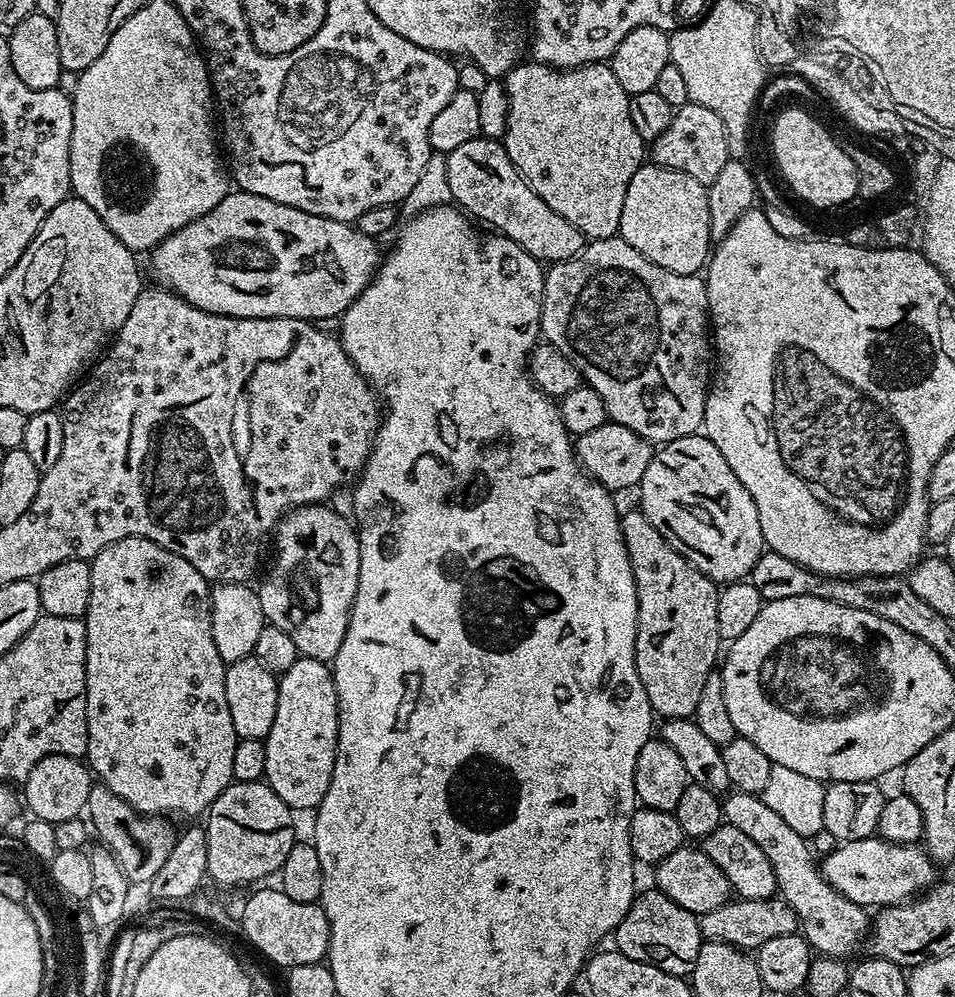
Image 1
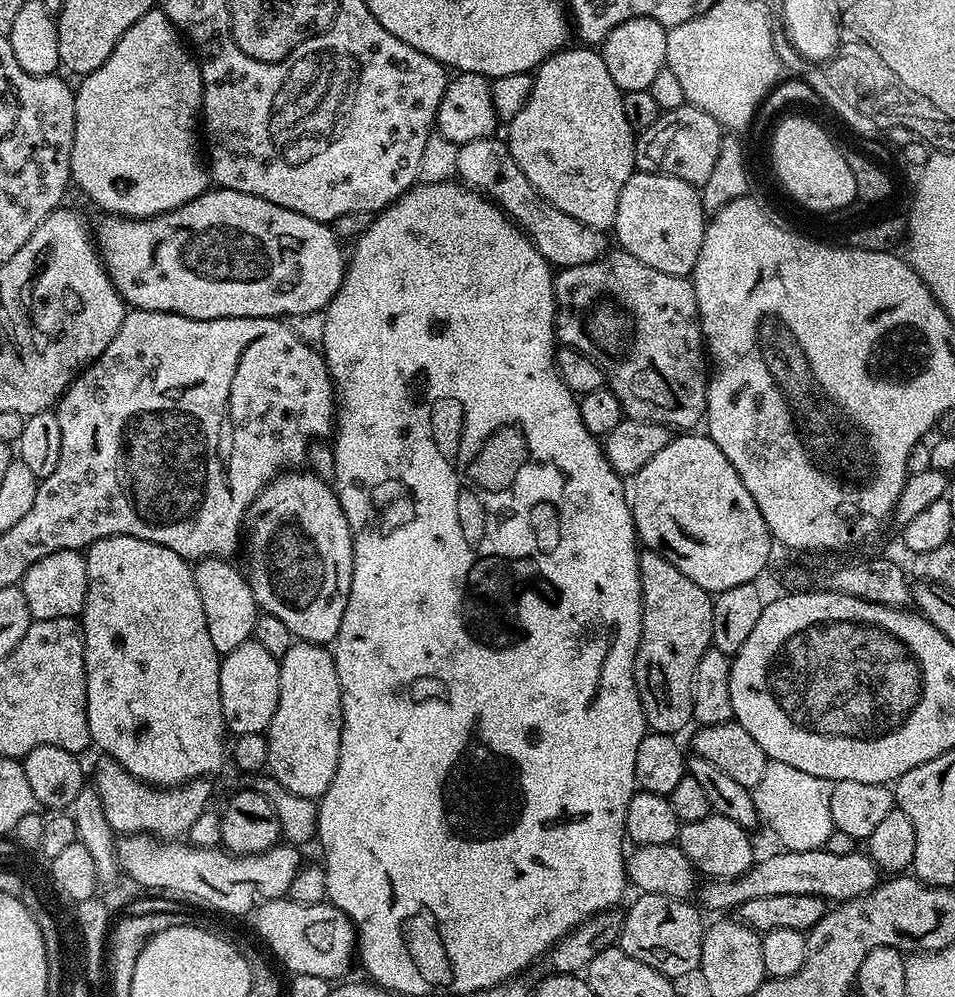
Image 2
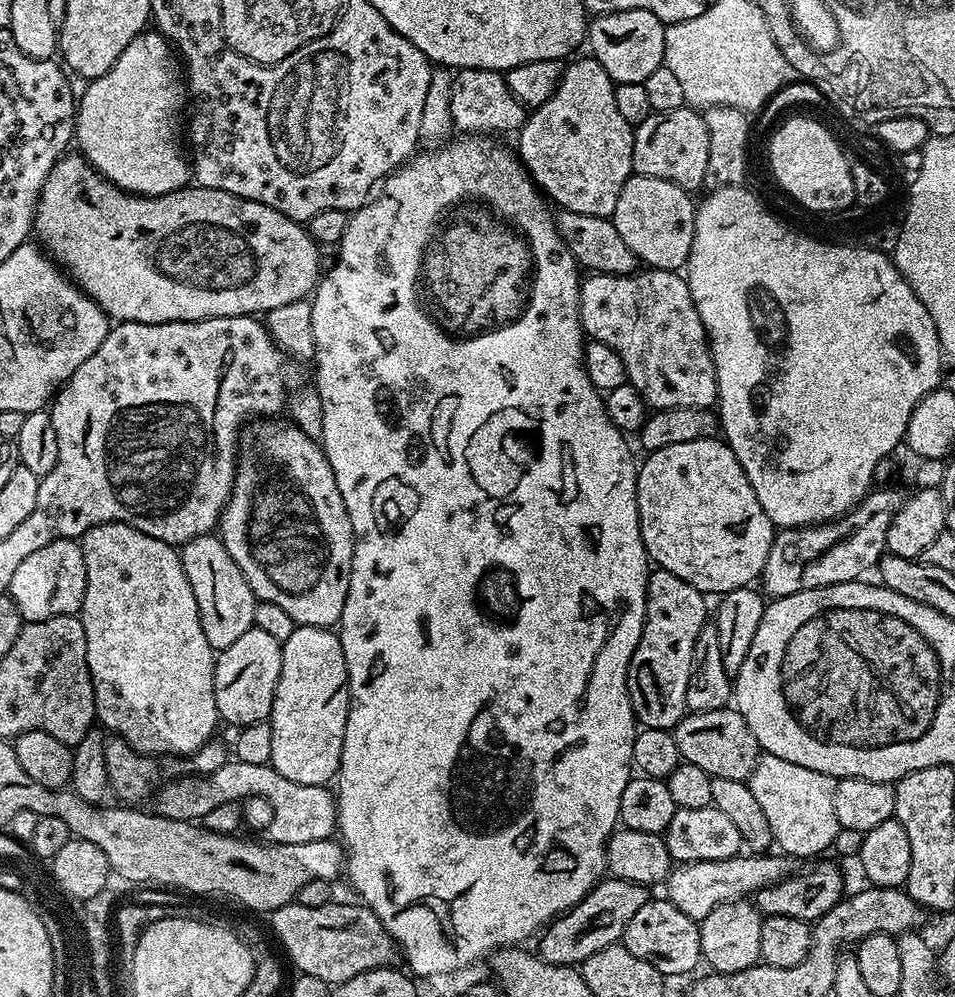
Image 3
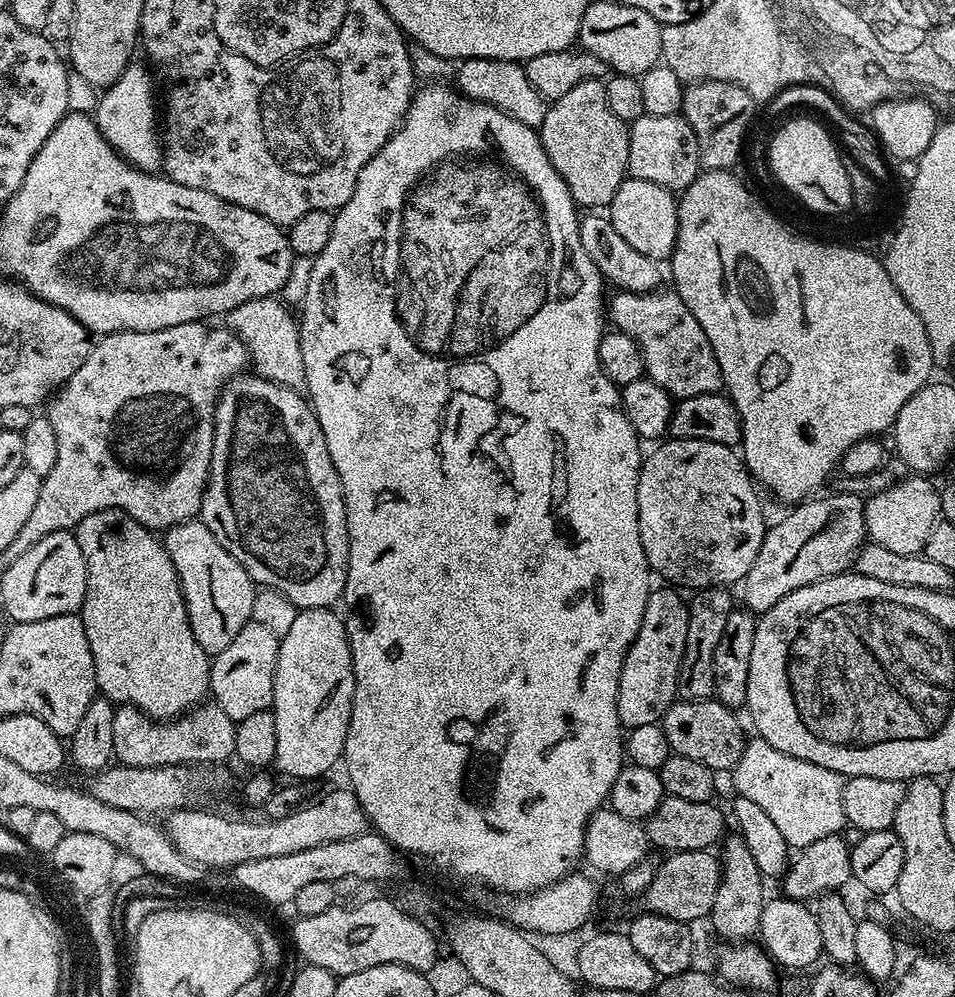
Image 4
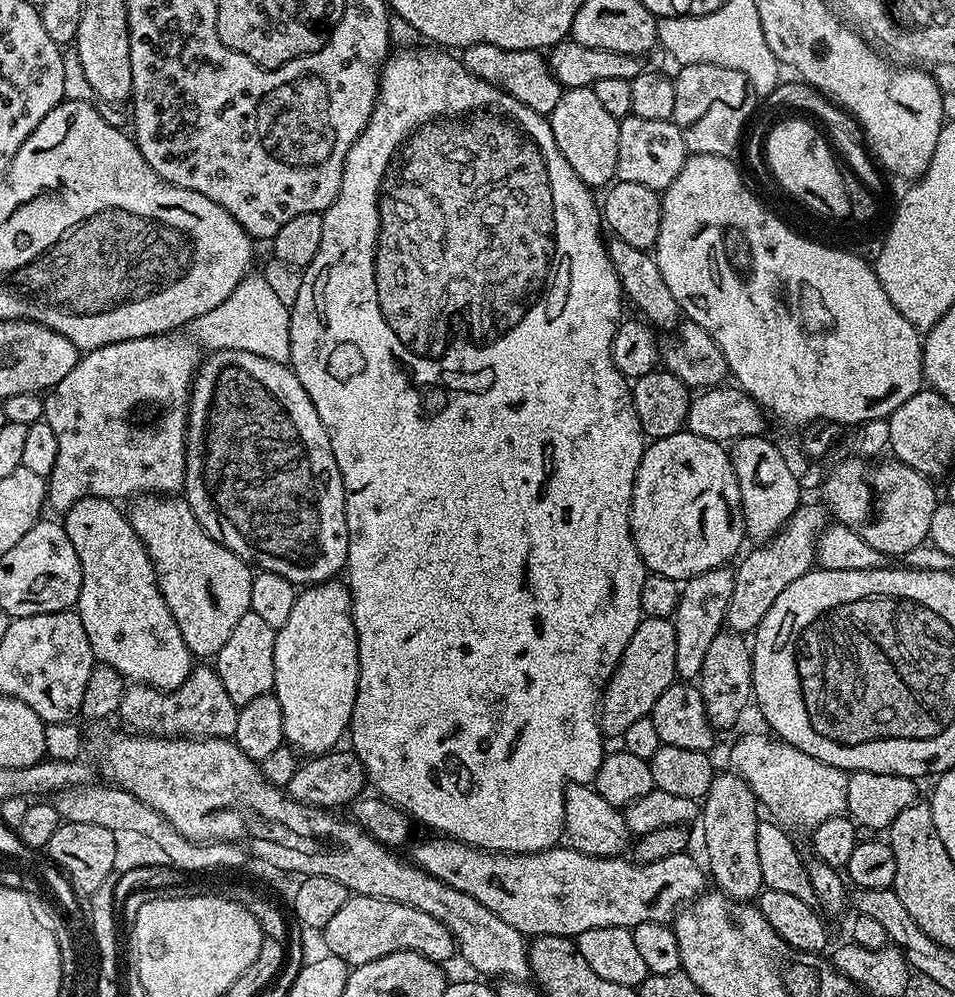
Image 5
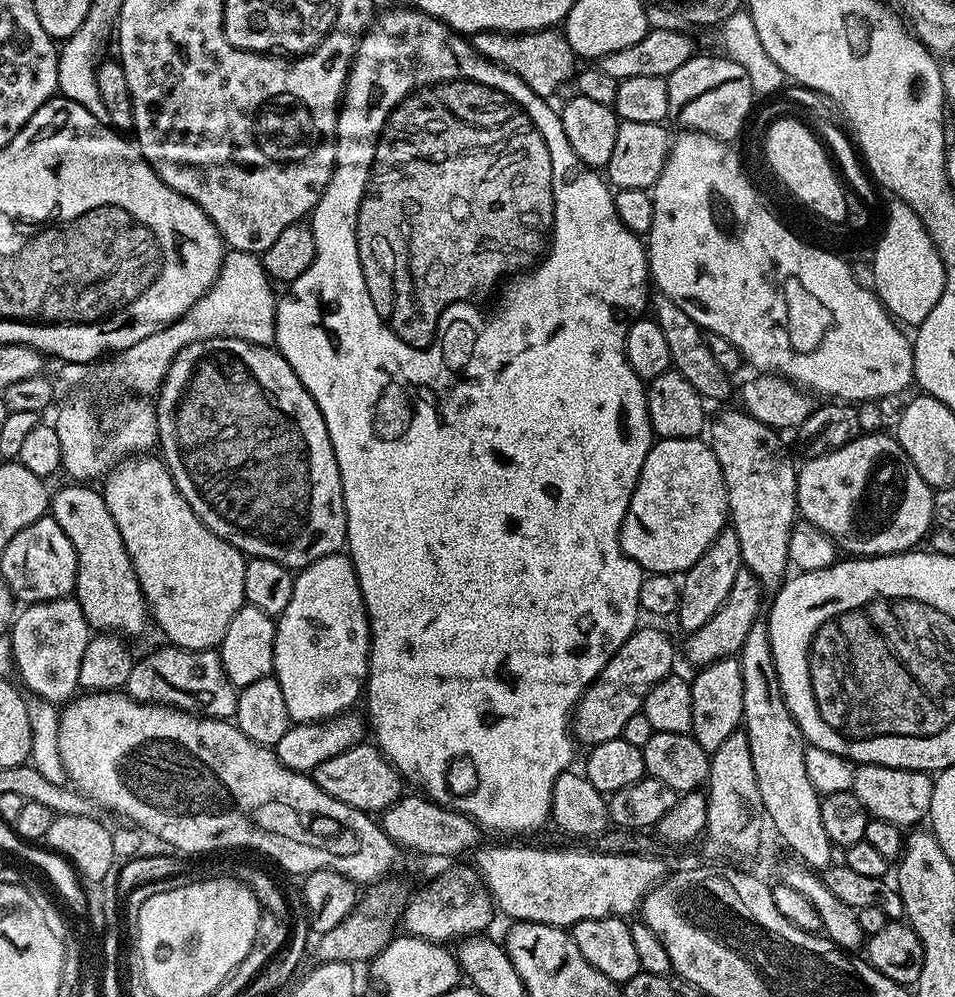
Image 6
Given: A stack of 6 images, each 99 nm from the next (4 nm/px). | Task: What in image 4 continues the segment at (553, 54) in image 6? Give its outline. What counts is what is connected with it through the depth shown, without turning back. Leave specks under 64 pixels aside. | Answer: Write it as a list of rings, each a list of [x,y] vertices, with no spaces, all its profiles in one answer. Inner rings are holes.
[[[470,58],[459,61],[454,72],[455,80],[455,87],[469,100],[475,100],[478,104],[493,104],[499,112],[505,112],[513,120],[534,129],[539,129],[550,107],[549,101],[543,100],[538,90],[530,84],[530,78],[526,78],[524,64],[514,60]]]

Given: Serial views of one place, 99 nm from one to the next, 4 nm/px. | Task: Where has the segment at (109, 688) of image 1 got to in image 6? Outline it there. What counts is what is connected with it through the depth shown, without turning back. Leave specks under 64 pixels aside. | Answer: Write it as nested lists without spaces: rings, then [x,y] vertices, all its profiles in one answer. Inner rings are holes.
[[[68,482],[65,488],[53,491],[50,496],[50,515],[62,526],[66,538],[76,551],[76,590],[74,599],[82,606],[82,614],[86,614],[89,629],[101,633],[123,634],[125,637],[136,636],[147,624],[150,624],[148,603],[138,582],[138,574],[134,574],[134,566],[130,562],[130,554],[126,554],[126,546],[122,542],[122,534],[118,534],[118,526],[114,526],[114,518],[110,518],[110,510],[106,506],[103,495],[92,486],[80,482]]]

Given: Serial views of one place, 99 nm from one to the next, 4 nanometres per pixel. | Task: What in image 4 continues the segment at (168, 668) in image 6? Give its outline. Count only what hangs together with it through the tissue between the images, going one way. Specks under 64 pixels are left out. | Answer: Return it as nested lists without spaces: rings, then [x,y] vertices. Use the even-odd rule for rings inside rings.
[[[215,702],[201,703],[187,718],[163,722],[142,719],[141,713],[135,710],[125,712],[128,712],[125,716],[120,710],[114,714],[112,743],[115,759],[125,768],[161,768],[167,764],[212,766],[217,763],[215,760],[231,761],[235,757],[237,721],[230,719],[226,710]]]

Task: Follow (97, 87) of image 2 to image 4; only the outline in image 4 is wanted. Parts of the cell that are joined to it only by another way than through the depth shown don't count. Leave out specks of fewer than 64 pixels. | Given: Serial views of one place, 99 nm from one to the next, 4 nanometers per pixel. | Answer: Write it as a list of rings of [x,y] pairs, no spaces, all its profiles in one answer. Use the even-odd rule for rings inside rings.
[[[129,64],[109,88],[99,93],[100,101],[96,104],[94,119],[106,142],[110,142],[119,156],[124,157],[135,168],[155,173],[162,164],[162,140],[158,135],[158,100],[157,97],[156,100],[152,97],[153,73],[141,64]]]

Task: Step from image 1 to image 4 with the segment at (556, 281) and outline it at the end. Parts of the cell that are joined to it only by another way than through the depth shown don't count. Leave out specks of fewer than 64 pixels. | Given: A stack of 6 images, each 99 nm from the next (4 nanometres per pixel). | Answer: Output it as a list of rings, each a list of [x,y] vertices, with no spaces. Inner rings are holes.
[[[675,290],[664,291],[617,291],[616,297],[613,300],[611,297],[606,304],[611,327],[640,343],[648,379],[658,382],[658,386],[665,388],[677,401],[720,392],[724,388],[724,375],[706,338],[706,330],[698,326],[698,318],[690,314],[686,302],[682,302]]]

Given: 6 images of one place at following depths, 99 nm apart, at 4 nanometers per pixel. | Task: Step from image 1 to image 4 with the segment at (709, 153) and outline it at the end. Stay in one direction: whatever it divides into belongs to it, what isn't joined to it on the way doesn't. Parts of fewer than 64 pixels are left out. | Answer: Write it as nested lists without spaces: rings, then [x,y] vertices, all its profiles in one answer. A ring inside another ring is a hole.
[[[649,116],[631,121],[628,129],[628,176],[654,182],[673,194],[683,193],[702,171],[700,147],[694,130],[679,116]]]

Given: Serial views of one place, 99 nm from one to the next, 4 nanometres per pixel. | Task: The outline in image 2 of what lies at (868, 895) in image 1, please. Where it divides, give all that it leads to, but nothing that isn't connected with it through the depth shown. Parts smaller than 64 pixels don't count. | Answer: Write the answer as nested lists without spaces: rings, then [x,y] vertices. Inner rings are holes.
[[[827,847],[801,852],[776,850],[773,856],[768,856],[764,861],[753,863],[752,868],[745,876],[736,880],[713,880],[699,889],[699,903],[705,909],[709,908],[716,914],[724,914],[727,908],[739,909],[741,904],[750,902],[750,898],[770,898],[778,894],[806,894],[819,896],[828,902],[843,902],[853,900],[866,894],[871,888],[876,887],[882,873],[875,862],[868,857],[867,851],[860,852],[828,852]]]

